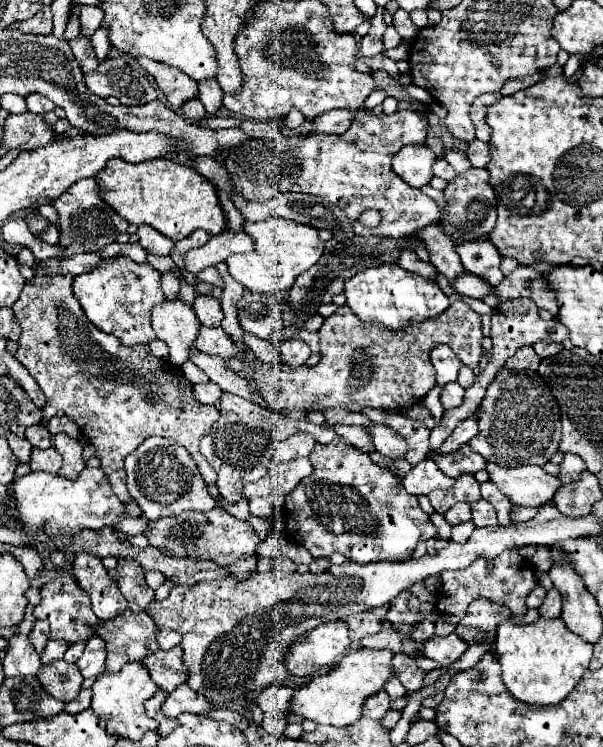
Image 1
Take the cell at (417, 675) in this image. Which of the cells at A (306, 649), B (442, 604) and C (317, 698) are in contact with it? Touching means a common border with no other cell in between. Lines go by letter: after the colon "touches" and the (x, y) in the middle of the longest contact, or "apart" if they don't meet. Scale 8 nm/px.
A: apart
B: apart
C: touches (390, 664)

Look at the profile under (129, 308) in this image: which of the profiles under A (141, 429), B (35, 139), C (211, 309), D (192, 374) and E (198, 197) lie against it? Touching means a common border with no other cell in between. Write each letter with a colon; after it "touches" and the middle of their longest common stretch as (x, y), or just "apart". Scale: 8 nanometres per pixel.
A: touches (95, 325)
B: apart
C: apart
D: apart
E: apart

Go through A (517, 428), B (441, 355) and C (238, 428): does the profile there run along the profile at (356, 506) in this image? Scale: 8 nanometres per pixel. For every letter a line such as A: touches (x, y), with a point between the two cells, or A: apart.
A: apart
B: apart
C: touches (326, 443)

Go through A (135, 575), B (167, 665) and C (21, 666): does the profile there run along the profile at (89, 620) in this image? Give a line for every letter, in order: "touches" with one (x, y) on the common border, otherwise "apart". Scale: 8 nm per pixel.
A: apart
B: apart
C: touches (33, 613)

